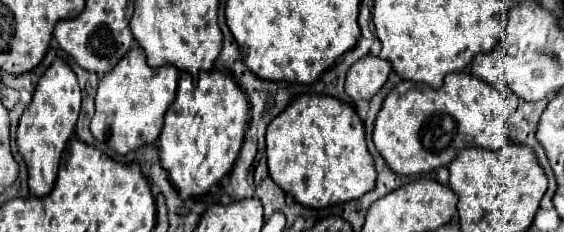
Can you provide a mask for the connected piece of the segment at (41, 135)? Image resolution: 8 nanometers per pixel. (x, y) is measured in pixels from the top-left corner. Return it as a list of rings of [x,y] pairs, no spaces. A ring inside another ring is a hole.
[[[56,59],[46,69],[46,73],[40,77],[40,81],[34,89],[32,101],[20,117],[18,131],[16,131],[16,135],[18,135],[16,145],[28,167],[30,193],[36,197],[50,193],[54,187],[58,165],[60,165],[60,155],[66,147],[66,141],[74,133],[74,125],[76,125],[78,113],[80,113],[80,99],[82,97],[80,97],[76,73],[62,59]]]

